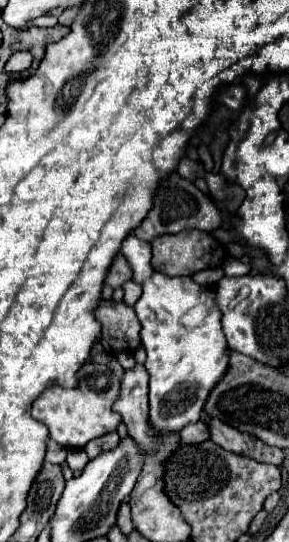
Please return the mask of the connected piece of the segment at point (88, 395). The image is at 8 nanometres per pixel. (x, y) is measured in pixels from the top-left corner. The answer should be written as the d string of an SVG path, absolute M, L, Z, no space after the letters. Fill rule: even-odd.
M87 361L79 369L79 383L73 389L65 389L59 385L47 387L31 405L31 417L39 419L47 425L49 437L59 445L71 447L85 447L91 439L105 435L107 431L115 429L121 421L121 415L113 411L113 401L119 391L119 379L107 365Z

